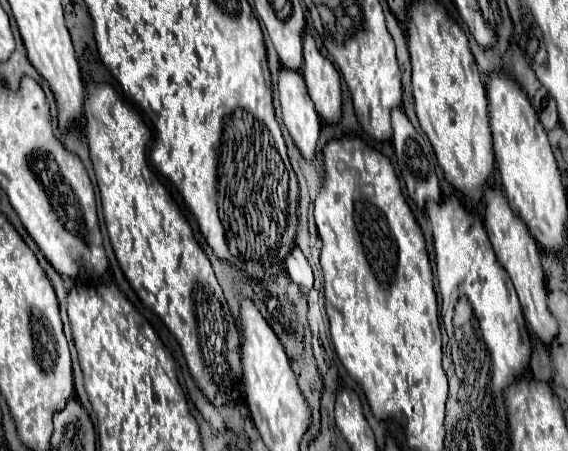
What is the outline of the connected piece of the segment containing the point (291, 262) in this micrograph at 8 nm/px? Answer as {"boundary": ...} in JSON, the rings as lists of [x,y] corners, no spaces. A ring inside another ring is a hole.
{"boundary":[[[294,246],[286,258],[286,270],[290,274],[290,278],[304,290],[310,290],[312,284],[314,284],[314,278],[312,278],[312,268],[308,264],[308,260],[304,258],[302,250],[298,246]]]}

